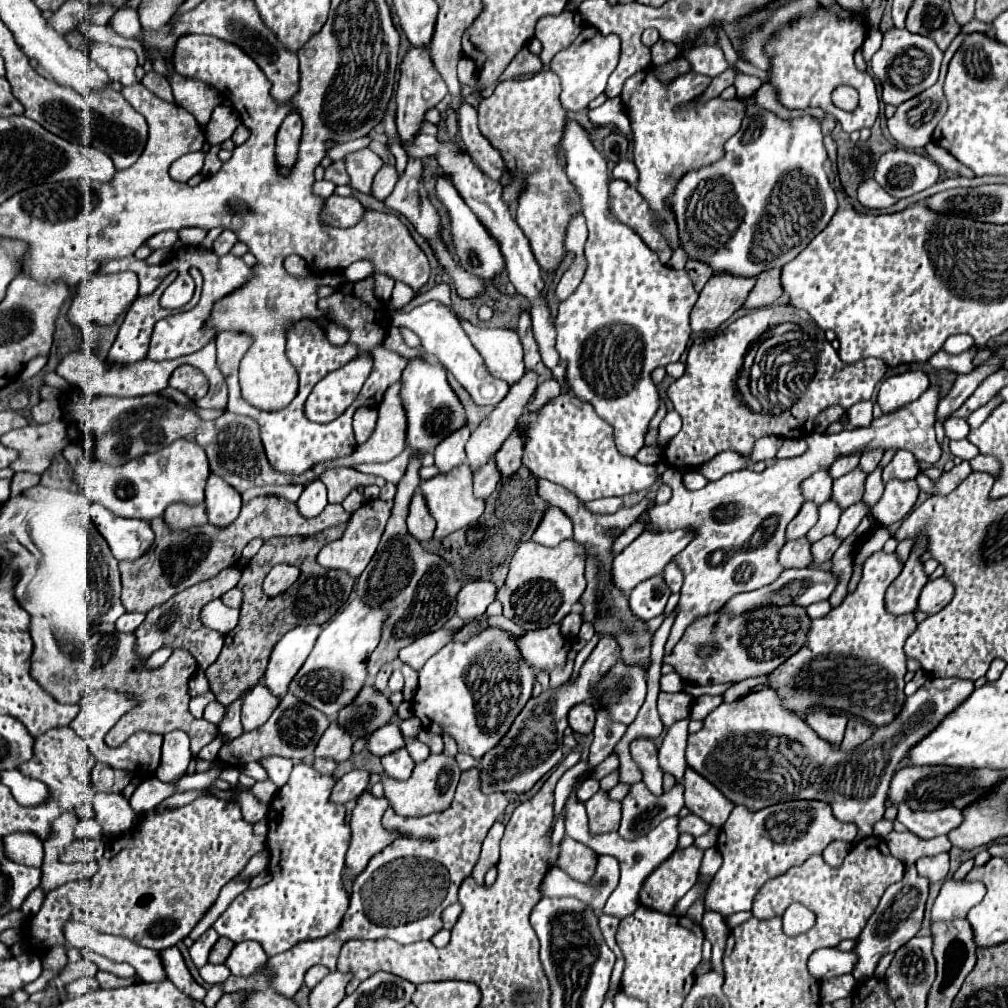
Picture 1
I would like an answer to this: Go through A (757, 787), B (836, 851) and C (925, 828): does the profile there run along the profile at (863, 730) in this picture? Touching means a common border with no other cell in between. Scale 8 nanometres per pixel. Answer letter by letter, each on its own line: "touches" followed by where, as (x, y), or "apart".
A: touches (857, 745)
B: apart
C: apart

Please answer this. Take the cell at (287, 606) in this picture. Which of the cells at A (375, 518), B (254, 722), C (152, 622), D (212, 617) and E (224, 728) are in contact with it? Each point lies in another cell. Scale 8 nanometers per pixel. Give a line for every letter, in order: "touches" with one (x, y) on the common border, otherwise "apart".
A: touches (334, 568)
B: touches (250, 689)
C: touches (218, 656)
D: touches (236, 624)
E: touches (232, 702)

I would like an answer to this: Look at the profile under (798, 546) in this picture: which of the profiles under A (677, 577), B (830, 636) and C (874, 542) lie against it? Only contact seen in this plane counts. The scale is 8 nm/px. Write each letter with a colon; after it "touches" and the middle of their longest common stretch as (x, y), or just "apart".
A: apart
B: apart
C: apart

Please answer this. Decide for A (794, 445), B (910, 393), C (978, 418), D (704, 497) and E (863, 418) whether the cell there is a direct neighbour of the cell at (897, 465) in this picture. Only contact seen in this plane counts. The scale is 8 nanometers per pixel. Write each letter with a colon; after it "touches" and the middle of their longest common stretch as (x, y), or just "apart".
A: apart
B: apart
C: apart
D: touches (911, 452)
E: apart

